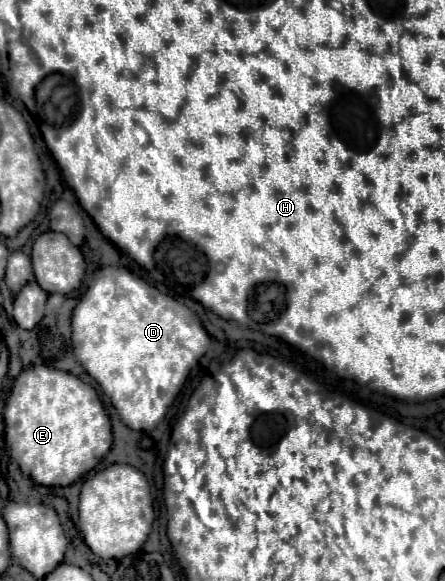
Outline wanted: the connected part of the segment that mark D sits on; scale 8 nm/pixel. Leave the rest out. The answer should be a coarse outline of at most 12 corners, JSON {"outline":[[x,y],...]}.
{"outline":[[107,266],[73,354],[133,430],[163,420],[209,334]]}

